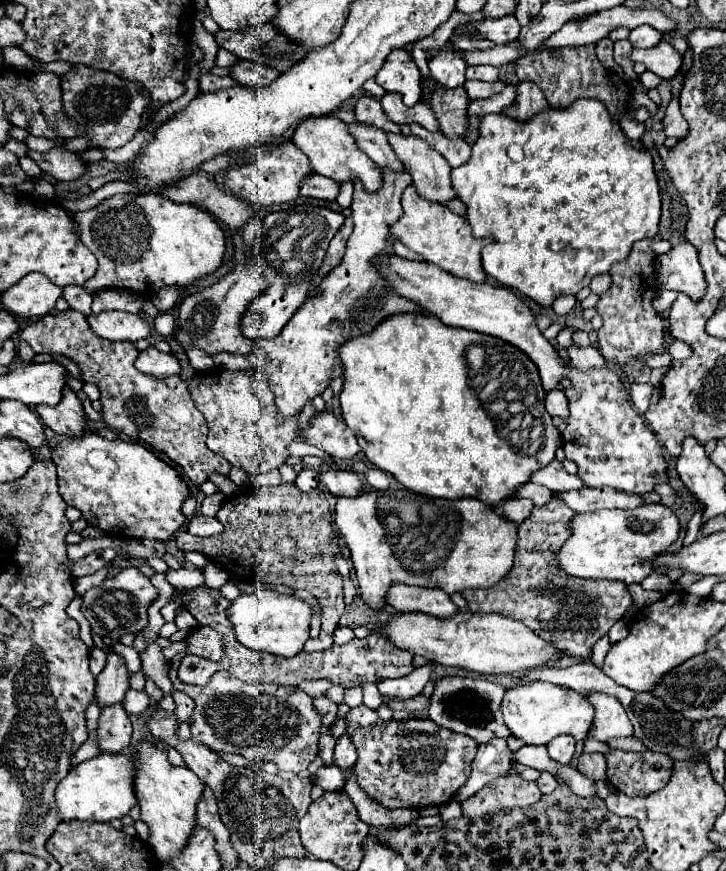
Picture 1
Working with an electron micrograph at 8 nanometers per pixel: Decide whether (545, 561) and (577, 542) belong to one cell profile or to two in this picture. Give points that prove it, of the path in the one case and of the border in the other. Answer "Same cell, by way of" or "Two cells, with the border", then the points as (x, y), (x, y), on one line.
Two cells, with the border (576, 513), (568, 523), (568, 538), (562, 543), (560, 550), (557, 552), (556, 561), (558, 562), (558, 567), (572, 577), (616, 581)

